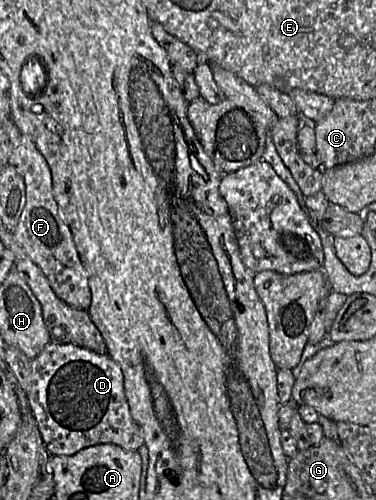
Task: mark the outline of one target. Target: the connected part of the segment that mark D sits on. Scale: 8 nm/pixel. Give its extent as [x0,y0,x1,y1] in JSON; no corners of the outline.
[25,343,144,456]

